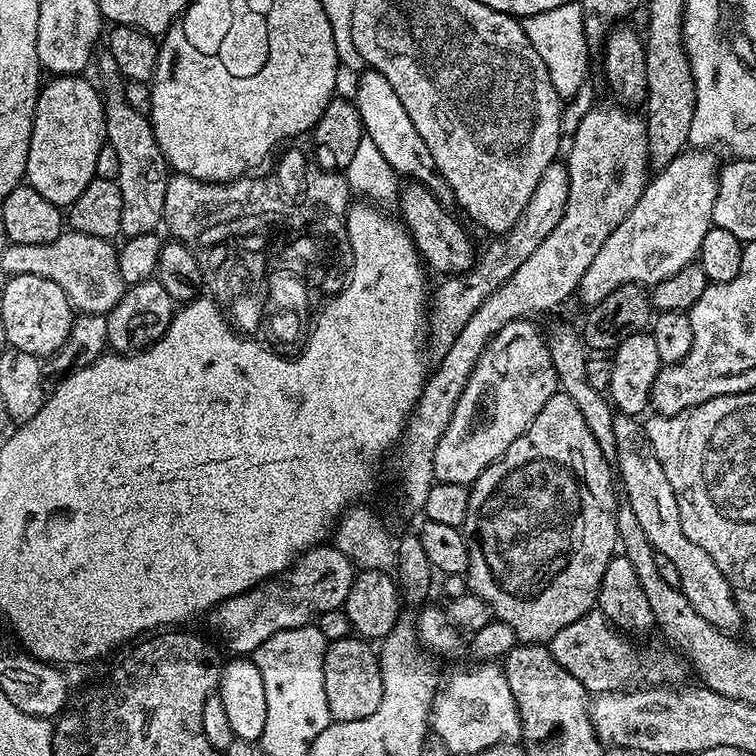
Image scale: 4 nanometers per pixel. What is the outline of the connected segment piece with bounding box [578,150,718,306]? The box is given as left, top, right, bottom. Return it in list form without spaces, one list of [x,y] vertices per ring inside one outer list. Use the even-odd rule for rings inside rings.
[[[685,150],[679,156],[675,156],[665,168],[659,169],[649,181],[634,210],[630,210],[630,214],[614,229],[610,238],[602,242],[602,250],[594,254],[594,262],[590,262],[590,270],[586,270],[578,289],[579,295],[584,295],[586,305],[596,305],[623,284],[641,286],[662,284],[699,257],[702,242],[714,224],[712,211],[716,200],[718,163],[716,164],[716,156],[712,152],[715,151]]]

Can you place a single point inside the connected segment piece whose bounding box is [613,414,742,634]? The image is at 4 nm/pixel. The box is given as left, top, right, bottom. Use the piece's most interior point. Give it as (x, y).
(647, 491)

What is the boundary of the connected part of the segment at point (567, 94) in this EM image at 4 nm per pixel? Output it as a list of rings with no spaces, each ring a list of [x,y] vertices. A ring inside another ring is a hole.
[[[569,2],[566,6],[557,6],[555,10],[542,10],[542,14],[523,17],[522,23],[526,38],[530,38],[530,46],[534,46],[534,50],[538,50],[538,58],[546,62],[554,90],[560,95],[561,101],[568,102],[571,96],[579,94],[588,76],[590,45],[584,29],[583,3]]]

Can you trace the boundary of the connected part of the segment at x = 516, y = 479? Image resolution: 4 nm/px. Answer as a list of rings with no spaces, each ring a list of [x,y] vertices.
[[[557,391],[555,396],[542,406],[542,410],[530,422],[527,430],[521,434],[482,474],[470,485],[468,494],[468,509],[462,525],[464,541],[468,543],[468,571],[467,591],[476,595],[486,602],[493,611],[495,619],[505,629],[508,628],[517,637],[517,641],[526,644],[543,644],[550,642],[558,630],[570,626],[570,622],[578,622],[587,612],[597,607],[600,598],[600,587],[602,586],[602,574],[606,574],[606,566],[612,561],[618,552],[618,539],[616,532],[616,512],[618,509],[618,488],[614,483],[614,468],[610,460],[603,456],[595,441],[594,434],[590,432],[586,419],[583,418],[581,410],[571,401],[563,391]]]

